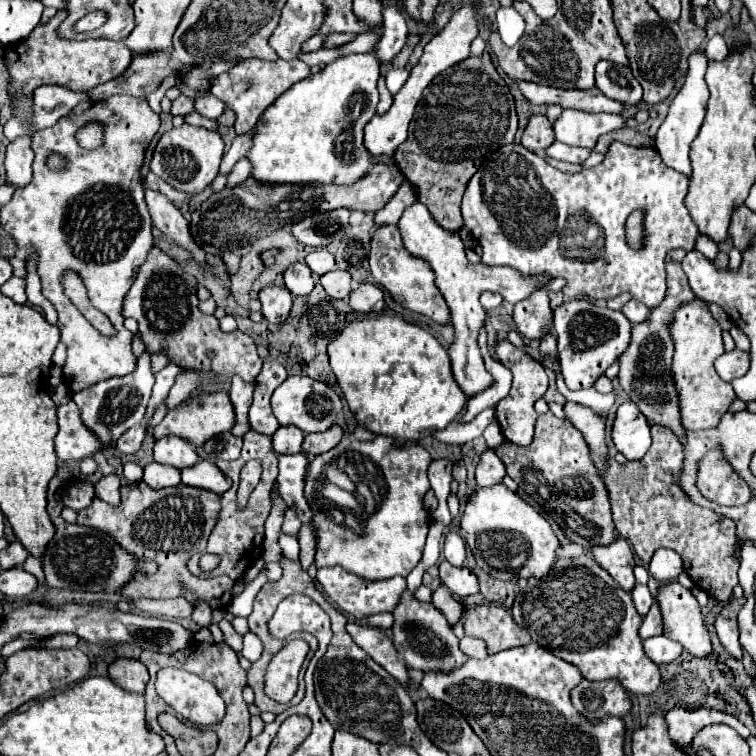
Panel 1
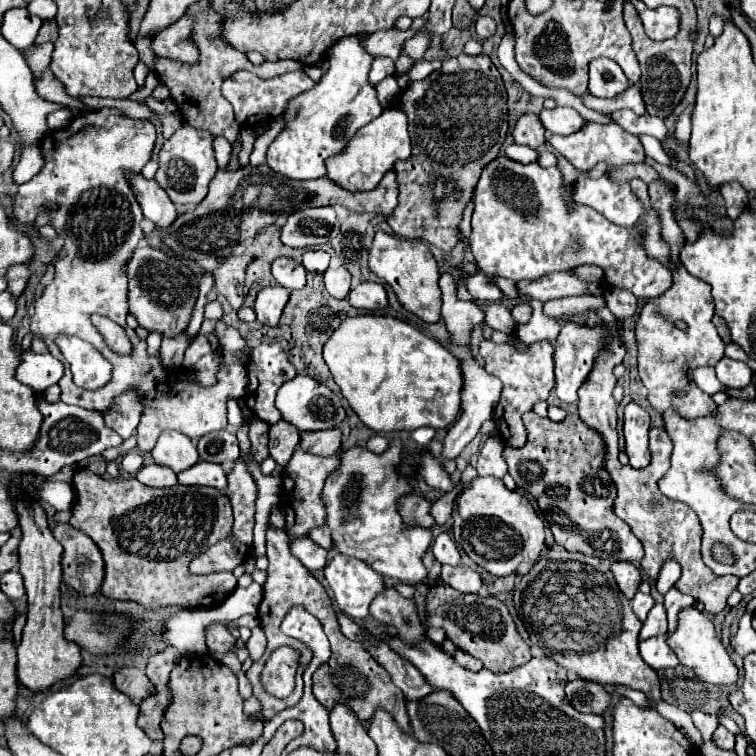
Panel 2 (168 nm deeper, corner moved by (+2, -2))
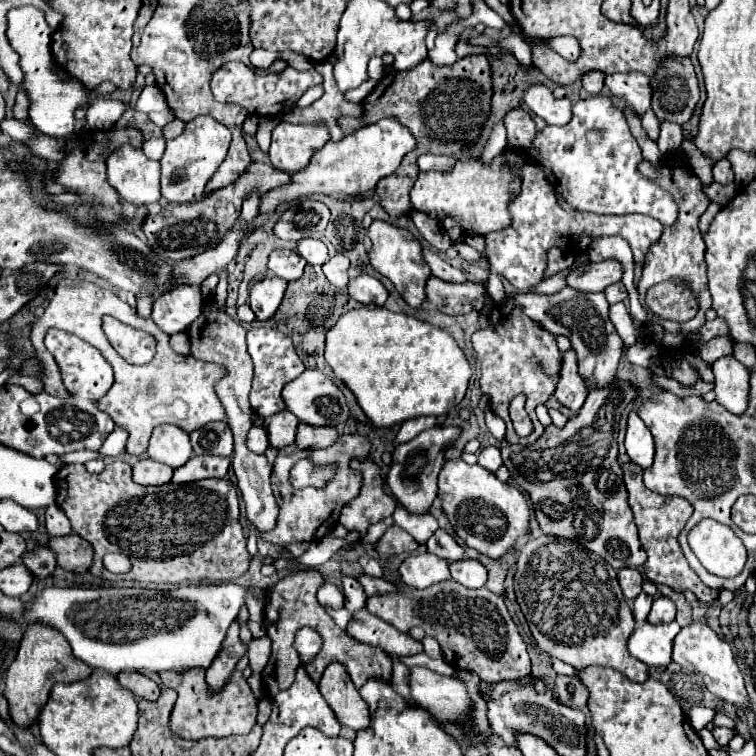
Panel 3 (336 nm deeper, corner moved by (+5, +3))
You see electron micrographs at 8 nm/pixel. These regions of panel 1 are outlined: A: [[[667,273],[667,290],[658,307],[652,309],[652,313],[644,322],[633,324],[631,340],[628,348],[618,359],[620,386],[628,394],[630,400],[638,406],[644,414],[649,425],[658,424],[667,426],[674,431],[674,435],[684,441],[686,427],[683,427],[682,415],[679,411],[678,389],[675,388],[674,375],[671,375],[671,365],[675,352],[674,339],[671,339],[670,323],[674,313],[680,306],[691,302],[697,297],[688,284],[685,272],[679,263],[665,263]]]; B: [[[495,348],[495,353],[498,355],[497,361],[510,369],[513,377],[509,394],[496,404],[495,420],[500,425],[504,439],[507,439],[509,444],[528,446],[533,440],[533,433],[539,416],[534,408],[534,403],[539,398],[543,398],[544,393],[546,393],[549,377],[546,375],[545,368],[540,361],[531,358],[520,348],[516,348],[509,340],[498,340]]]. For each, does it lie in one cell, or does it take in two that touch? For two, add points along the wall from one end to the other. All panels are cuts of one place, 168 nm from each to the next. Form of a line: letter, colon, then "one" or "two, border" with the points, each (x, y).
A: one
B: one

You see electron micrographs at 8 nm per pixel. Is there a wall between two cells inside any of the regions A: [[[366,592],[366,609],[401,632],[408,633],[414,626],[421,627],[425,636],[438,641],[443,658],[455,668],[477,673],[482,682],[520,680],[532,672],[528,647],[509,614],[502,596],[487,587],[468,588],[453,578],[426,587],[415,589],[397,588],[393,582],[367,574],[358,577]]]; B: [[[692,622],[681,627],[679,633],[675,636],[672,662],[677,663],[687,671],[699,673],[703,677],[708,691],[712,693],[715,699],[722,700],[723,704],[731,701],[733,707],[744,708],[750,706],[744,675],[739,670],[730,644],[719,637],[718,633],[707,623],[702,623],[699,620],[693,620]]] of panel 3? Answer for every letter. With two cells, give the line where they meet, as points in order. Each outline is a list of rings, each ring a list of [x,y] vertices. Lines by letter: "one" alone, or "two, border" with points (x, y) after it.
A: two, border (398, 589), (395, 592), (374, 595), (368, 598)
B: one

